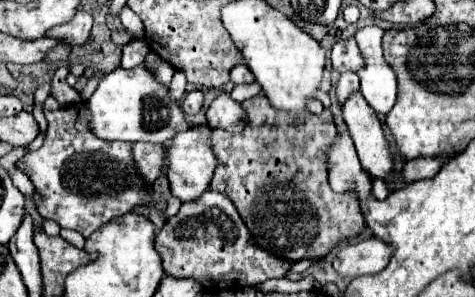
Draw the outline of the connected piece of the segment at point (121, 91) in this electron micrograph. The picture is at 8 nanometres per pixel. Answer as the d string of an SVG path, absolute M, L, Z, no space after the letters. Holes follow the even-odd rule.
M144 64L134 70L116 68L104 74L94 94L86 100L86 106L90 112L90 130L102 140L164 144L174 138L174 134L188 128L178 104L168 98L168 88L160 86ZM162 108L166 108L166 114L162 114Z

